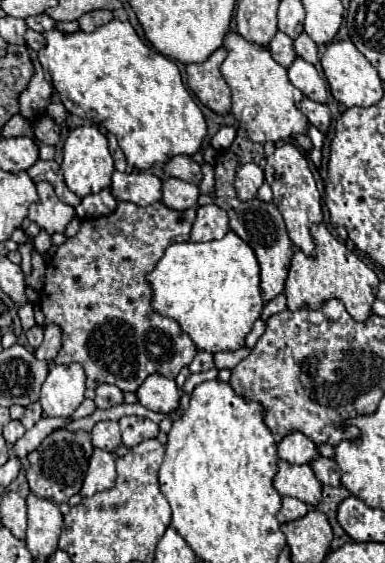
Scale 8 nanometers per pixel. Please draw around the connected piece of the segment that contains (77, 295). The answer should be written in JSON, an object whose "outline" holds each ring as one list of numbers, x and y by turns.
{"outline":[[121,201,111,215,81,221,77,235,59,245,55,257,47,265,45,285,41,291,41,309,45,313,45,323,59,325,63,333,63,343,55,363,81,363,87,375,87,387,95,389,101,383,111,383,121,391,137,391,137,387,151,373,175,379,177,373,193,361,197,347,191,337,175,319,163,317,153,309,153,289,147,281,147,275,165,255,165,249,169,245,189,241,197,209,199,205,185,211,173,211,161,201,147,207]]}

